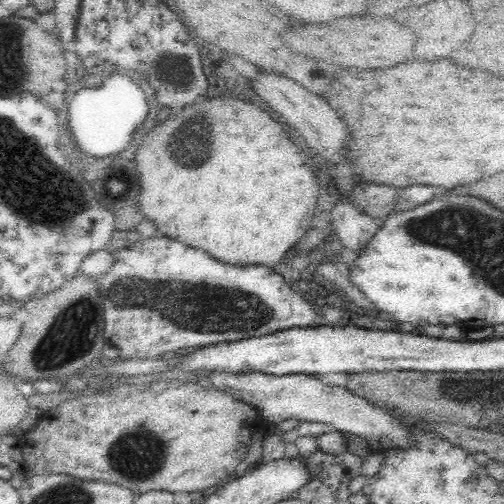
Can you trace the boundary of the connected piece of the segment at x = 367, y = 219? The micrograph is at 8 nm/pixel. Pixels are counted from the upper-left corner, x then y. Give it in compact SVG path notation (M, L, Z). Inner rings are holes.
M349 197L334 206L331 224L343 248L350 248L356 255L361 254L381 227L380 221L356 208Z

